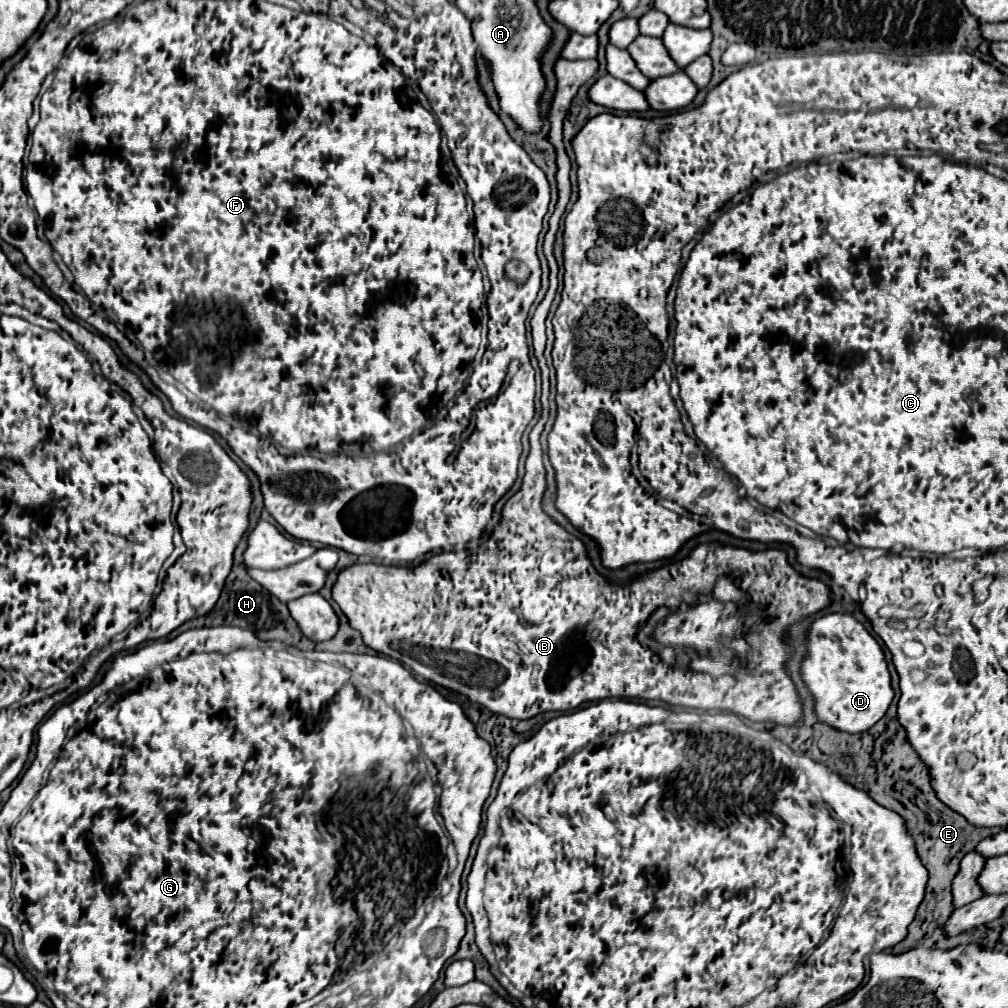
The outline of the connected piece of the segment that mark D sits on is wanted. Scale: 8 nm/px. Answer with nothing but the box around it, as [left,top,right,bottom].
[801,612,893,734]

